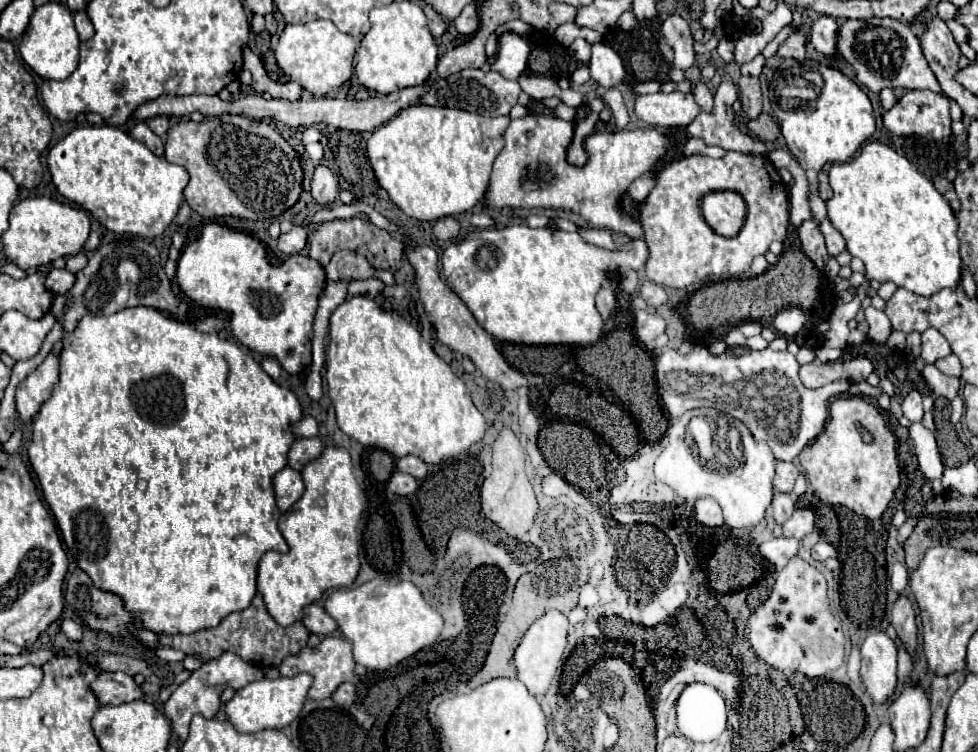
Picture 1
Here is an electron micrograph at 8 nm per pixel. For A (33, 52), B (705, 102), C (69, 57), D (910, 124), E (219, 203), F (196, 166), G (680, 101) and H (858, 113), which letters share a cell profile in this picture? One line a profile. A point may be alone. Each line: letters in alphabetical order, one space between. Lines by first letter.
A C
B
D
E F
G
H

